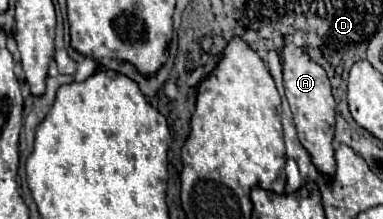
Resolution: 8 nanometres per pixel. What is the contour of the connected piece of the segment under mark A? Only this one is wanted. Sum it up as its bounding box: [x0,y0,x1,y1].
[281,37,335,179]

